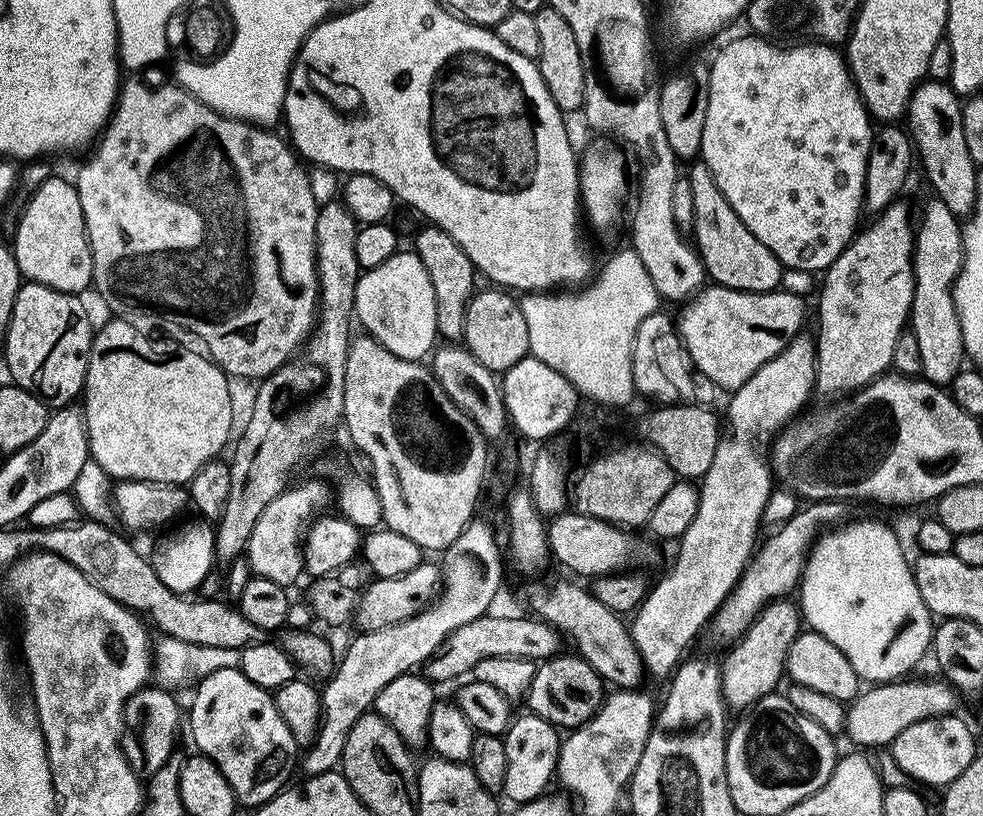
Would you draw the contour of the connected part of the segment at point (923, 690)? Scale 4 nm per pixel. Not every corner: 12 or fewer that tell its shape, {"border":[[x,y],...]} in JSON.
{"border":[[905,678],[850,704],[846,736],[887,749],[934,715],[932,686]]}

